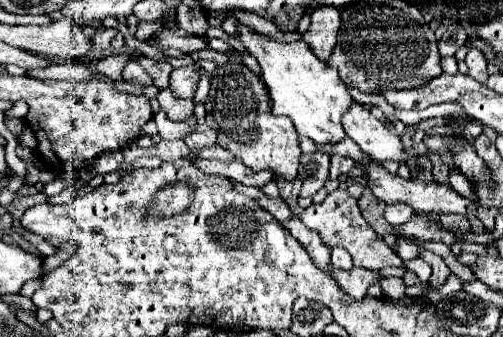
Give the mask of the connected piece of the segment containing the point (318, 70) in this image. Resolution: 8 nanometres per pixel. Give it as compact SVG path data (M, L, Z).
M240 25L240 37L236 37L262 67L262 81L266 83L272 99L272 113L292 119L298 135L310 137L314 143L338 143L346 137L342 129L342 115L350 109L354 99L348 87L342 83L338 71L328 63L322 63L312 49L300 39L292 43L274 41L268 35L260 35Z

